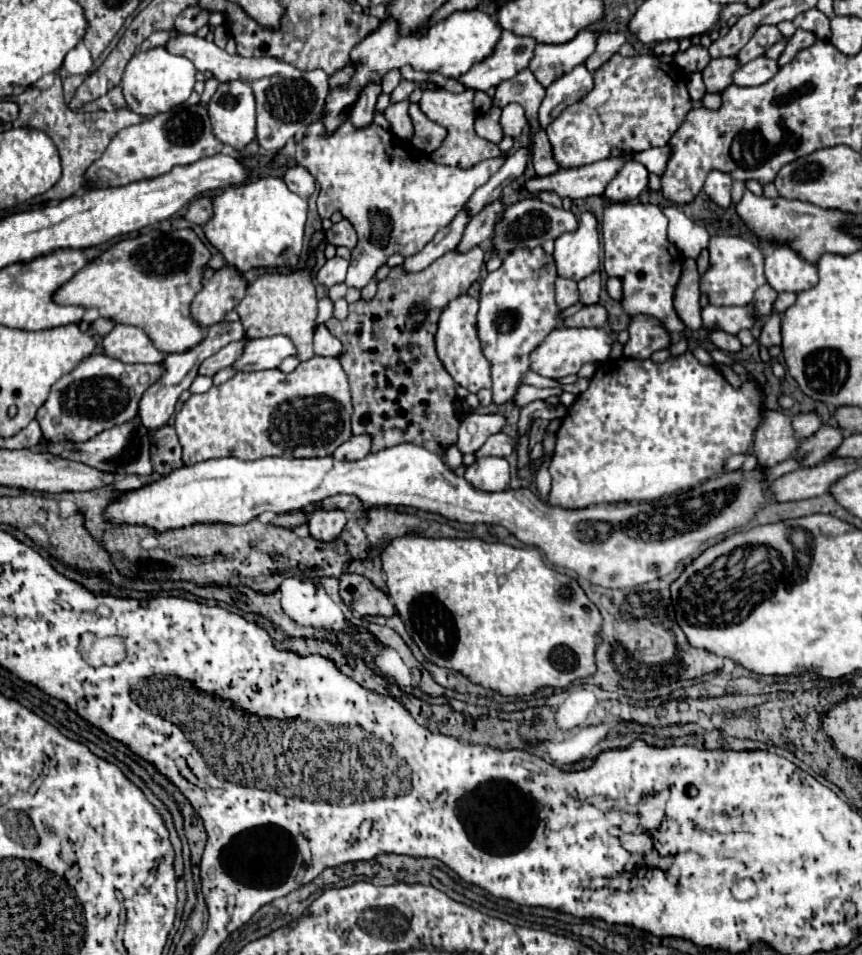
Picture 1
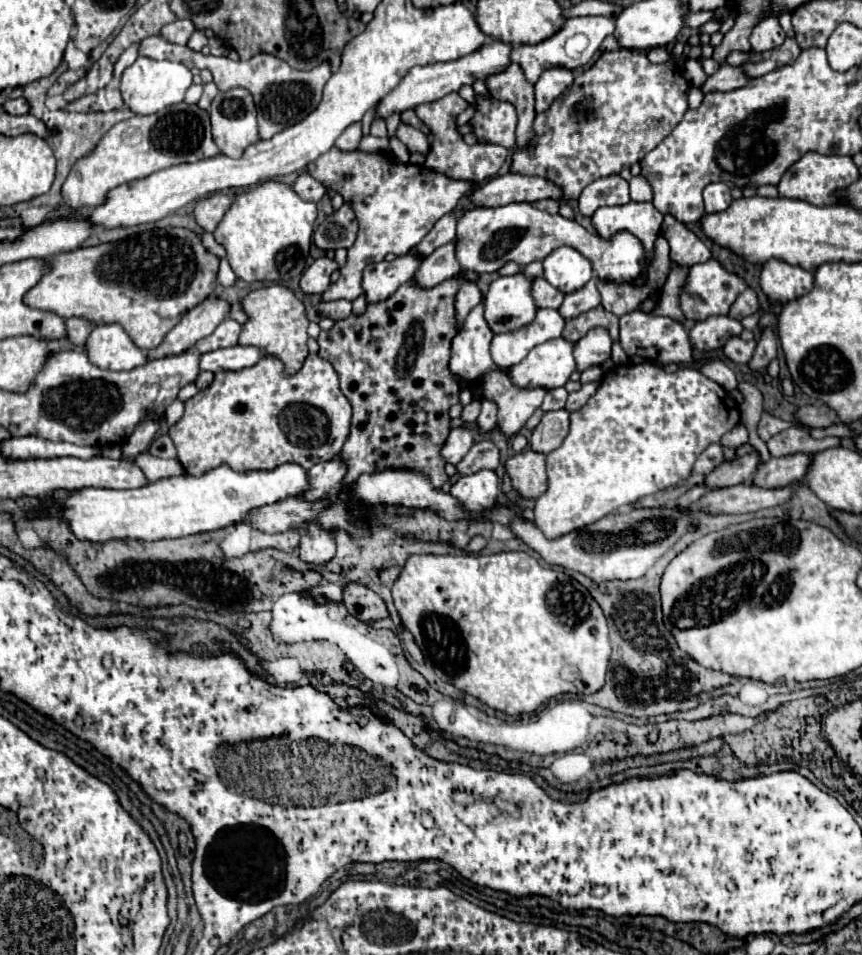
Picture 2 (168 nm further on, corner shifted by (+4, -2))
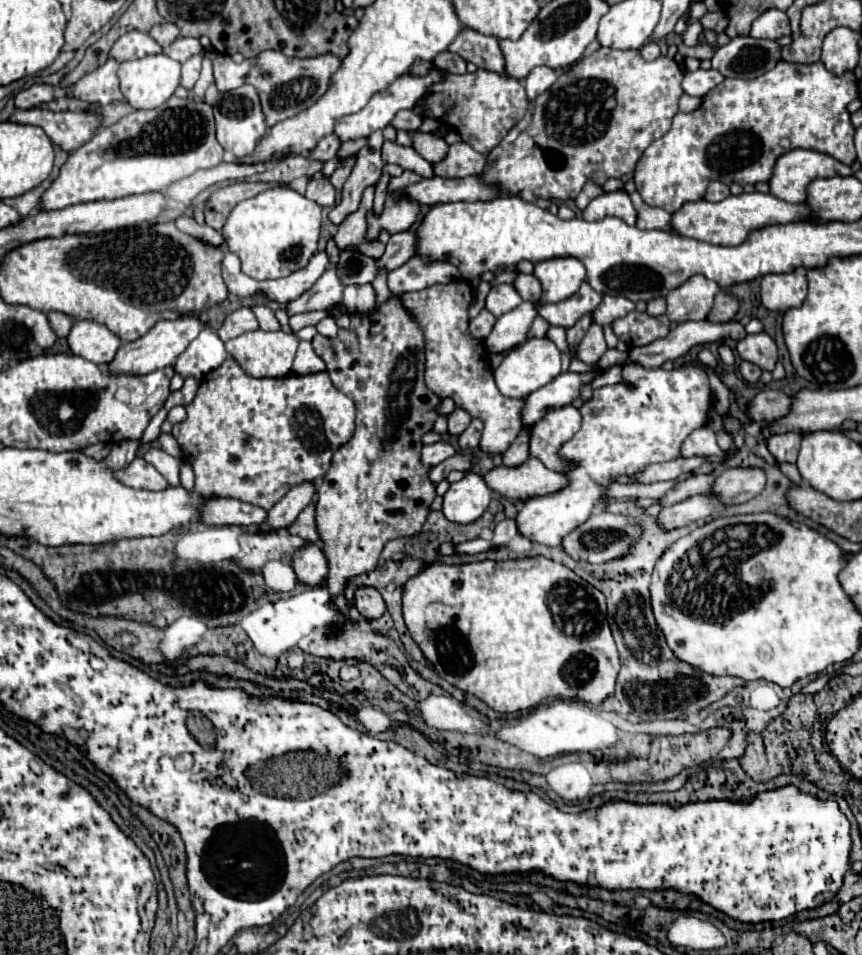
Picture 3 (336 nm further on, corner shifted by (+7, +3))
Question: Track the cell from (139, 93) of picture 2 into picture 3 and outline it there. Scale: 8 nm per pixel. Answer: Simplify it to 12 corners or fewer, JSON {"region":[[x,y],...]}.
{"region":[[165,54],[121,62],[121,92],[153,110],[181,84],[181,62]]}

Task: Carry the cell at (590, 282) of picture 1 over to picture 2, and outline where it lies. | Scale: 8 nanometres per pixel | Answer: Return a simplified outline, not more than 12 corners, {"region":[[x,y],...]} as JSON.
{"region":[[596,277],[564,297],[558,313],[574,319],[600,305]]}

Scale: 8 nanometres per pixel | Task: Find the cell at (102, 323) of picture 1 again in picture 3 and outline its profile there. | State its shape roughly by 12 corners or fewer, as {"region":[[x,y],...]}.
{"region":[[49,312],[49,322],[59,338],[69,334],[73,322],[63,312]]}

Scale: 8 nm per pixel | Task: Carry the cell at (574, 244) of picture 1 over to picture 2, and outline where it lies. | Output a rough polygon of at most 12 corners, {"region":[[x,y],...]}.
{"region":[[572,247],[544,259],[544,279],[564,295],[582,289],[590,261]]}

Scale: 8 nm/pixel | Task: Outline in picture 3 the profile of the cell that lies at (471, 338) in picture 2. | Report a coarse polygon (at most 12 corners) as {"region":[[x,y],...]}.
{"region":[[481,310],[469,322],[469,334],[485,340],[495,324],[489,310]]}

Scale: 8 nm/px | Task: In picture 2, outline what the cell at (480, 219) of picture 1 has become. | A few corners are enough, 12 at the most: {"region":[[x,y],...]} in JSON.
{"region":[[454,241],[420,263],[412,281],[430,289],[460,277]]}

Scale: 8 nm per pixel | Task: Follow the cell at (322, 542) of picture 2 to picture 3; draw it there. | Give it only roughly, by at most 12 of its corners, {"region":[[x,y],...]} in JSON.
{"region":[[317,544],[293,554],[297,580],[317,586],[327,578],[327,558]]}

